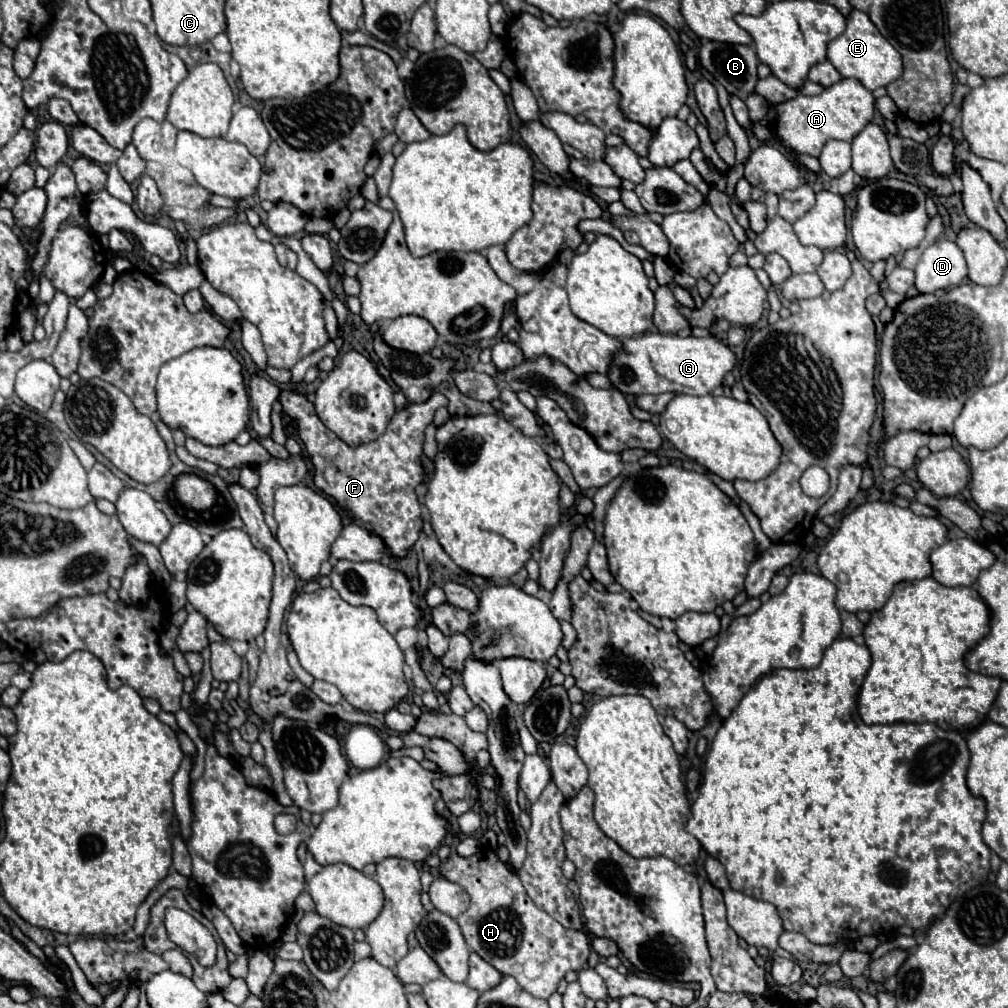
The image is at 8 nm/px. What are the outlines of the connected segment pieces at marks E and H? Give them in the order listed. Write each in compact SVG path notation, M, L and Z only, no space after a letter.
M860 10L850 12L850 16L846 18L846 30L828 44L828 60L844 78L856 78L868 90L888 86L902 74L902 56Z
M484 848L468 858L452 854L442 862L440 876L460 884L470 896L470 908L456 918L470 950L490 962L498 972L514 976L532 996L546 1000L556 992L558 982L568 970L578 972L584 968L590 954L588 936L564 928L544 910L536 908L524 892L518 874L512 872L494 850Z

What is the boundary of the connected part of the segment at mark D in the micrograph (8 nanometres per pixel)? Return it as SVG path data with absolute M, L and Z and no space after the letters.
M936 240L922 252L914 274L918 292L950 290L966 280L966 260L954 242Z

